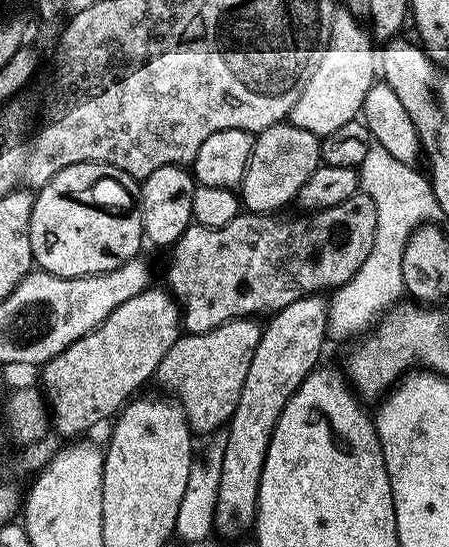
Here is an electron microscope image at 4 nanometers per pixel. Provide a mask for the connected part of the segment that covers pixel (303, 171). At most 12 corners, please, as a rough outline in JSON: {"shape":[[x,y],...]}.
{"shape":[[290,123],[255,134],[238,196],[275,214],[320,166],[321,138]]}

